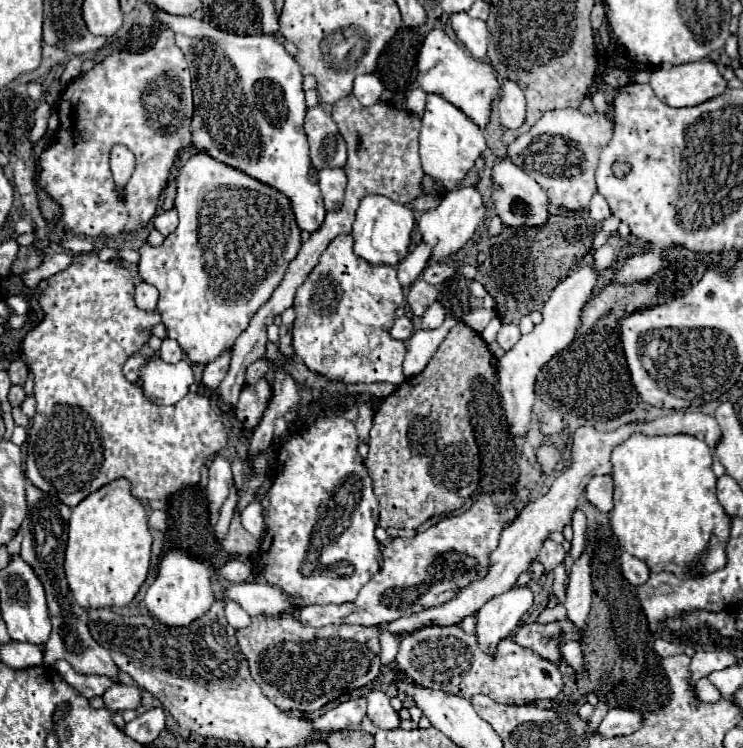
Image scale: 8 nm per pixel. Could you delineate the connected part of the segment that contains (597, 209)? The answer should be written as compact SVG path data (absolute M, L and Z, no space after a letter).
M594 194L592 202L590 202L590 208L588 208L588 214L596 222L602 222L604 218L608 218L610 216L610 206L608 206L606 198L600 196L600 194Z

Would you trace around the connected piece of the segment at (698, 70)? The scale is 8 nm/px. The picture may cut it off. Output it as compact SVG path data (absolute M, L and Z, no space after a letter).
M704 58L698 62L686 62L686 64L678 64L678 66L670 66L670 68L666 66L666 68L652 70L650 86L656 92L656 96L662 102L666 102L668 106L684 108L684 106L696 106L710 98L716 98L718 94L722 94L726 90L726 80L722 78L722 74L718 72L714 62Z

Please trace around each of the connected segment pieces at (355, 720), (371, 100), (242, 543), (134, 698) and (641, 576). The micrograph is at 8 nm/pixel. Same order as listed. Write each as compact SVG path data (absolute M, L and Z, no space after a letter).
M360 696L356 700L342 702L340 706L332 708L326 714L322 714L320 718L316 718L314 728L324 730L324 732L346 730L350 726L358 726L364 716L366 716L366 696Z
M364 74L356 76L354 80L354 96L360 100L364 106L374 106L384 92L384 84L378 76L374 74Z
M234 516L232 524L230 524L230 532L228 532L222 548L230 556L252 556L254 552L258 552L260 542L244 530L244 526L240 524L240 516Z
M114 684L110 690L106 690L106 694L102 696L106 708L110 708L112 712L116 710L136 710L142 702L142 690L138 686L128 686L128 684Z
M624 552L620 556L620 566L622 566L622 576L632 584L632 586L640 586L648 580L650 570L646 566L646 562L630 556L628 552Z

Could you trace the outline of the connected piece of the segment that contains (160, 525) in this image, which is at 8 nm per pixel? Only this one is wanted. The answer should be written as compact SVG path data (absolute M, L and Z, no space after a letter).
M155 510L148 518L148 525L160 531L166 531L168 527L168 515L165 510Z

